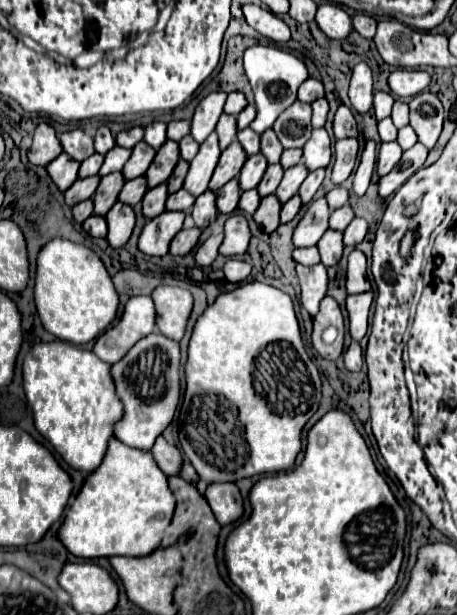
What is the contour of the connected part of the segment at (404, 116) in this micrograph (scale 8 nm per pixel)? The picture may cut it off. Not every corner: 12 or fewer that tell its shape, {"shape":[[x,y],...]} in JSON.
{"shape":[[394,102],[392,120],[396,128],[408,124],[408,104]]}

